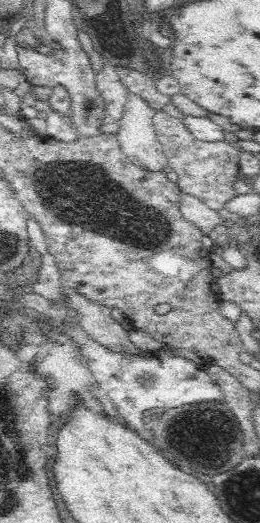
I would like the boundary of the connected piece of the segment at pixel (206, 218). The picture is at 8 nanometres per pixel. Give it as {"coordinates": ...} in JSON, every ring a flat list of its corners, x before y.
{"coordinates":[[182,191,178,192,178,212,182,214,182,218,192,222,200,232,206,235,225,220,224,213,210,208,198,197]]}

